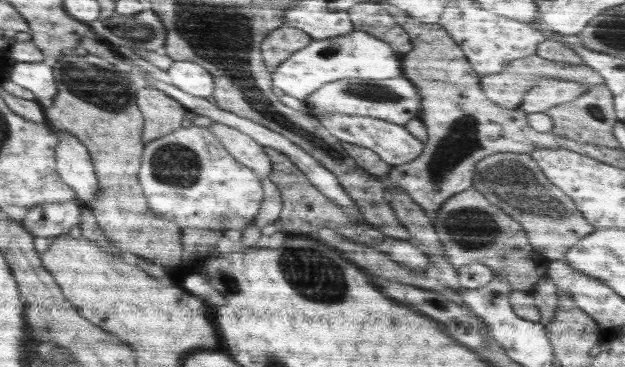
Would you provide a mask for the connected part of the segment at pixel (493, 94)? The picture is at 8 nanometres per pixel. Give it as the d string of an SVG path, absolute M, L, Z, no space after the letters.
M536 54L527 56L526 58L517 58L511 62L506 62L506 64L498 74L487 74L486 76L480 76L479 79L479 84L482 86L482 90L484 90L484 96L505 109L520 108L523 95L526 95L536 85L537 80L543 76L547 76L548 78L562 78L586 86L598 86L598 84L604 82L602 75L596 72L596 70L592 70L590 66L552 62L545 58L540 58Z

